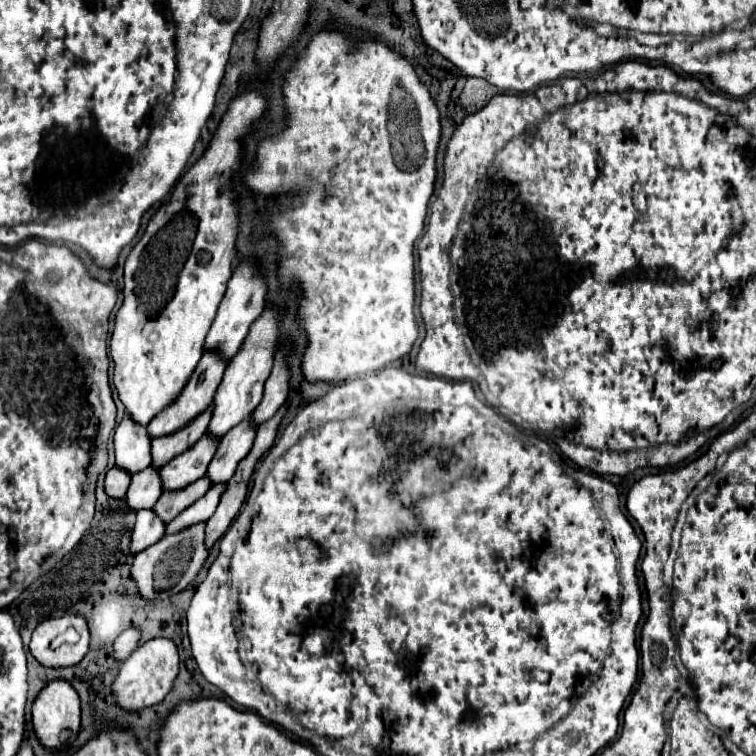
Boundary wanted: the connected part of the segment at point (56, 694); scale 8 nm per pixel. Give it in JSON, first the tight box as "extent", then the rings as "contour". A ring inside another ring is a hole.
{"extent":[32,679,80,749],"contour":[[[66,679],[48,681],[32,705],[32,723],[38,739],[48,749],[66,749],[80,727],[80,697]]]}

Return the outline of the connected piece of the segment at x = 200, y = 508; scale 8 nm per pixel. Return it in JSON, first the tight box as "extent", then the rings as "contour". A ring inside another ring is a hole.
{"extent":[166,483,226,533],"contour":[[[214,483],[204,497],[200,497],[194,505],[190,505],[188,509],[184,509],[174,521],[170,521],[166,525],[166,533],[176,533],[178,529],[186,529],[186,525],[194,525],[198,521],[206,521],[214,509],[220,503],[222,493],[226,491],[226,483]]]}

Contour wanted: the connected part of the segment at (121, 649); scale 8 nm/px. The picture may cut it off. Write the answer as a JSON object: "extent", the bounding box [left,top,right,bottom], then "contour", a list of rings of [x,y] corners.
{"extent":[114,627,140,661],"contour":[[[130,627],[126,629],[116,641],[114,641],[114,657],[118,661],[124,661],[136,647],[140,641],[140,629],[138,627]]]}

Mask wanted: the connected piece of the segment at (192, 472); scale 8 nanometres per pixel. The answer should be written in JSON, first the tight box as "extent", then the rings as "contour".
{"extent":[162,433,220,489],"contour":[[[204,433],[190,449],[176,455],[166,467],[162,467],[164,489],[182,489],[200,479],[206,473],[218,443],[220,441],[210,437],[210,433]]]}

